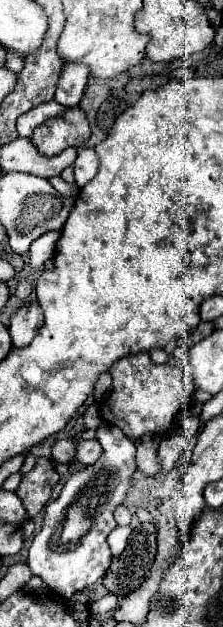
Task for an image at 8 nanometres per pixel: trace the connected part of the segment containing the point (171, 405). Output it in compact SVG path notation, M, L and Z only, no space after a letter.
M138 352L118 360L110 368L110 374L112 374L114 386L100 414L106 424L118 426L132 440L144 434L164 436L192 394L190 376L186 376L180 368L174 368L168 364L162 364L162 366L154 364L148 352Z

